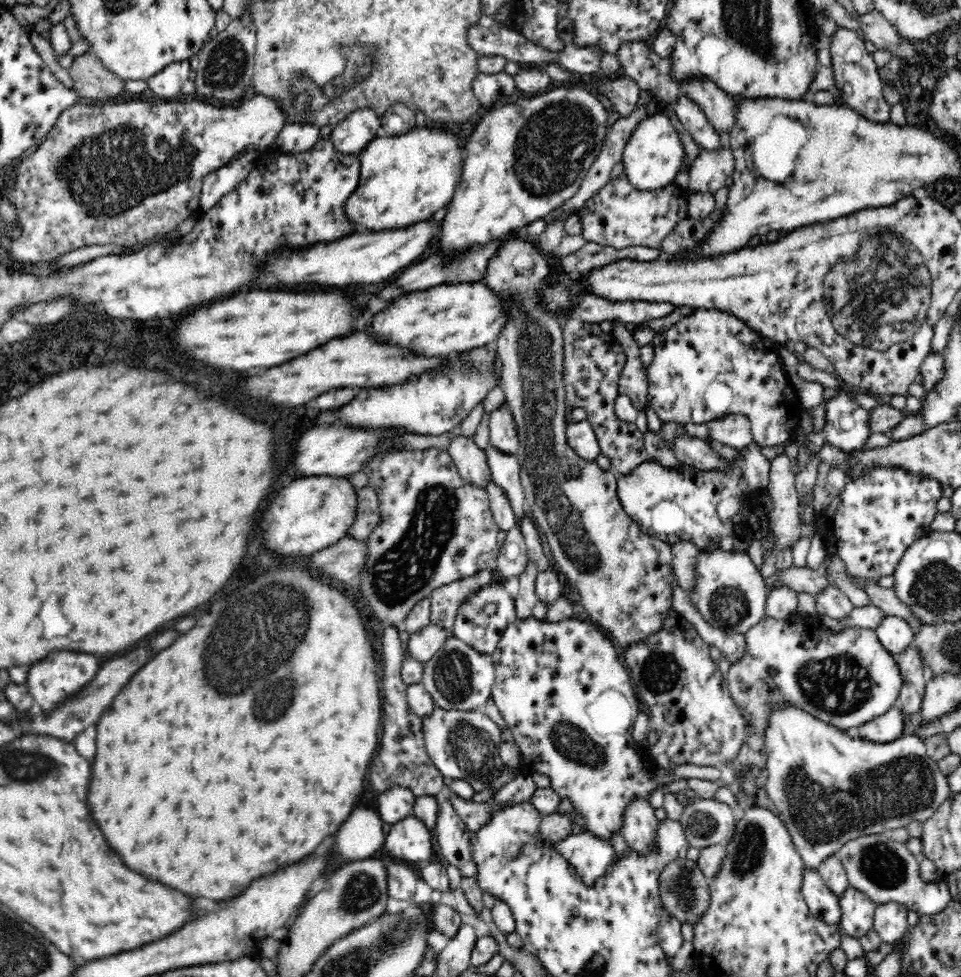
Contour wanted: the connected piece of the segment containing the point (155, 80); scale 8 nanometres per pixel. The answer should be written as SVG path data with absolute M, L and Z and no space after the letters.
M188 61L173 62L151 77L147 88L150 88L154 96L160 96L164 101L168 101L180 93L180 88L188 81L190 72Z

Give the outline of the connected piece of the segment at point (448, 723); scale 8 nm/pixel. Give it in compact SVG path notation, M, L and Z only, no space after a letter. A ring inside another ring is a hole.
M434 706L430 716L421 717L424 748L444 776L464 778L475 792L482 792L500 774L504 762L498 753L500 727L479 710L444 710Z

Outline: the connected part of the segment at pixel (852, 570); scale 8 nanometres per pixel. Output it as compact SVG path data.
M897 466L866 468L858 476L852 477L852 481L844 486L844 490L838 496L832 498L824 512L829 521L832 521L837 538L836 556L844 562L847 574L877 583L882 576L893 575L913 542L931 532L932 522L940 514L937 503L942 497L943 486L940 481Z

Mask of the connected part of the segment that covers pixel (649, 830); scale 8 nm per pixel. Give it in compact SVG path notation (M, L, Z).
M630 798L630 802L624 808L622 814L622 828L626 842L638 852L646 852L656 836L658 820L654 815L654 809L646 798Z

